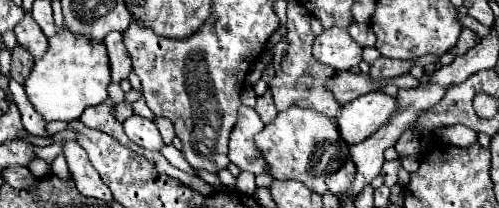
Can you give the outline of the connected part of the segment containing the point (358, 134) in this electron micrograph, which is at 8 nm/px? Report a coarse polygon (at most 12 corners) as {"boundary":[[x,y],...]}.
{"boundary":[[363,94],[337,116],[345,142],[359,144],[397,112],[397,96]]}

